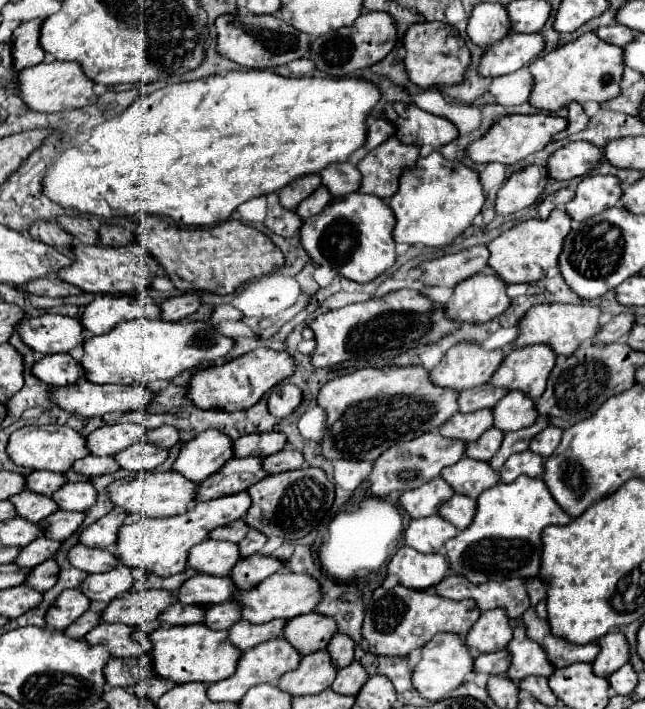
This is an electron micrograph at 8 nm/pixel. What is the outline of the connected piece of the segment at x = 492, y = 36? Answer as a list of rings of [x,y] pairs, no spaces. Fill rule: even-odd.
[[[479,3],[475,5],[469,25],[467,25],[467,35],[471,41],[479,47],[489,47],[491,43],[501,41],[511,29],[509,17],[505,7],[493,5],[493,3]]]

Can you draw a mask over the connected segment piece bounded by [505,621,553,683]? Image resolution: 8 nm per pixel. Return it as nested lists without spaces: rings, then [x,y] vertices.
[[[521,621],[515,625],[513,639],[507,645],[507,651],[511,653],[511,665],[505,675],[515,683],[529,675],[549,677],[553,673],[553,665],[549,665],[545,651],[525,635],[525,627],[521,625]]]

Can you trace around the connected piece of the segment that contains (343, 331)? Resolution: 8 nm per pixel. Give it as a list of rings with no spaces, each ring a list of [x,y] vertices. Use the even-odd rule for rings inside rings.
[[[399,289],[383,297],[373,297],[361,303],[351,303],[335,311],[319,315],[309,327],[315,333],[317,349],[311,355],[315,367],[331,367],[347,359],[369,359],[377,353],[399,349],[421,339],[431,327],[435,303],[417,289]]]

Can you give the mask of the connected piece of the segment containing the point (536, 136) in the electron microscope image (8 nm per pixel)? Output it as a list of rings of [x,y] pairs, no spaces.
[[[549,113],[507,115],[507,117],[501,117],[489,129],[489,133],[483,139],[471,143],[467,147],[467,155],[469,155],[469,159],[473,163],[493,163],[493,161],[499,161],[499,163],[505,163],[505,165],[513,165],[513,163],[525,159],[527,155],[541,151],[553,139],[553,135],[561,133],[565,127],[567,127],[567,119],[563,119],[559,115],[549,115]]]

